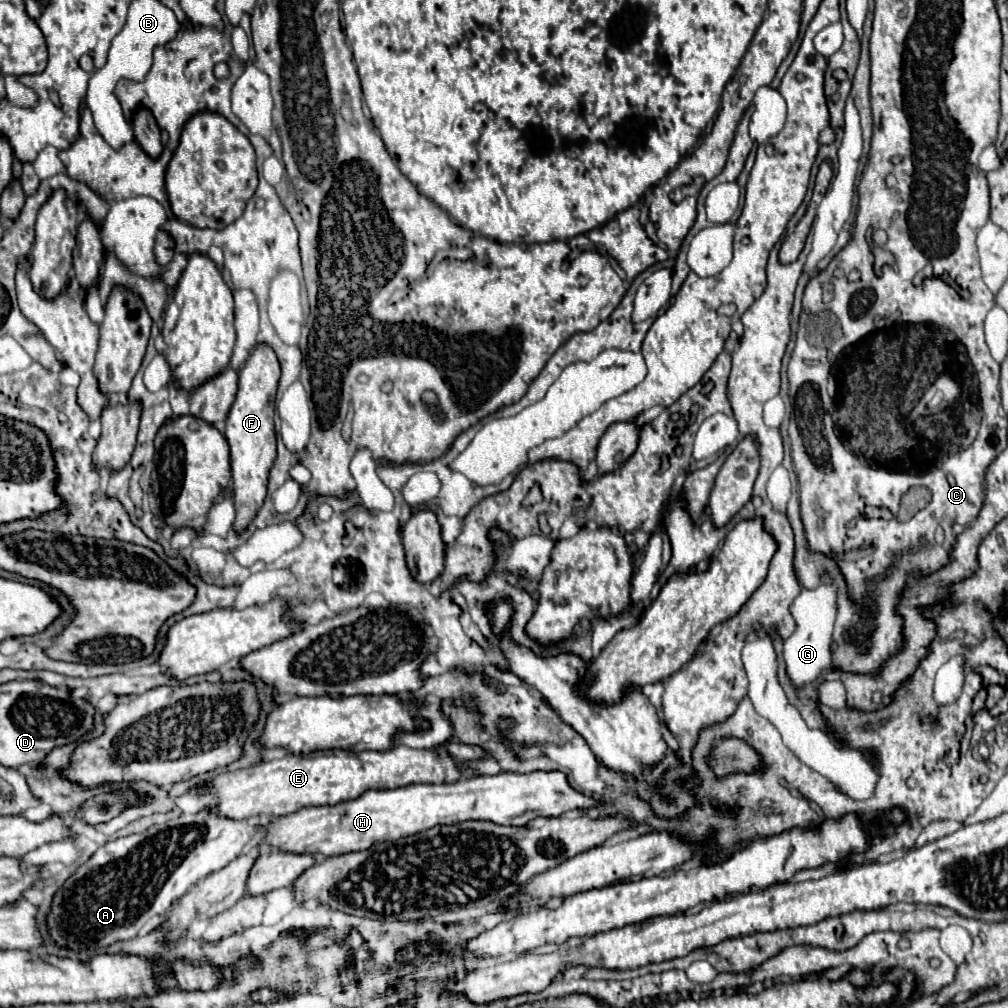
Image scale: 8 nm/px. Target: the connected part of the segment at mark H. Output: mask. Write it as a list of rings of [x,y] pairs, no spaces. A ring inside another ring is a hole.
[[[500,772],[494,776],[480,776],[480,778],[460,778],[450,784],[410,784],[396,790],[366,790],[362,796],[354,800],[346,800],[334,806],[308,806],[300,808],[292,814],[276,816],[268,824],[262,826],[264,830],[264,846],[280,852],[292,854],[324,854],[324,856],[340,856],[348,852],[368,850],[376,842],[398,840],[404,836],[412,836],[424,832],[434,826],[454,826],[466,820],[490,820],[502,826],[524,826],[528,820],[538,816],[560,816],[566,810],[586,810],[596,804],[594,798],[576,792],[562,772],[530,772],[530,774],[512,774]]]

